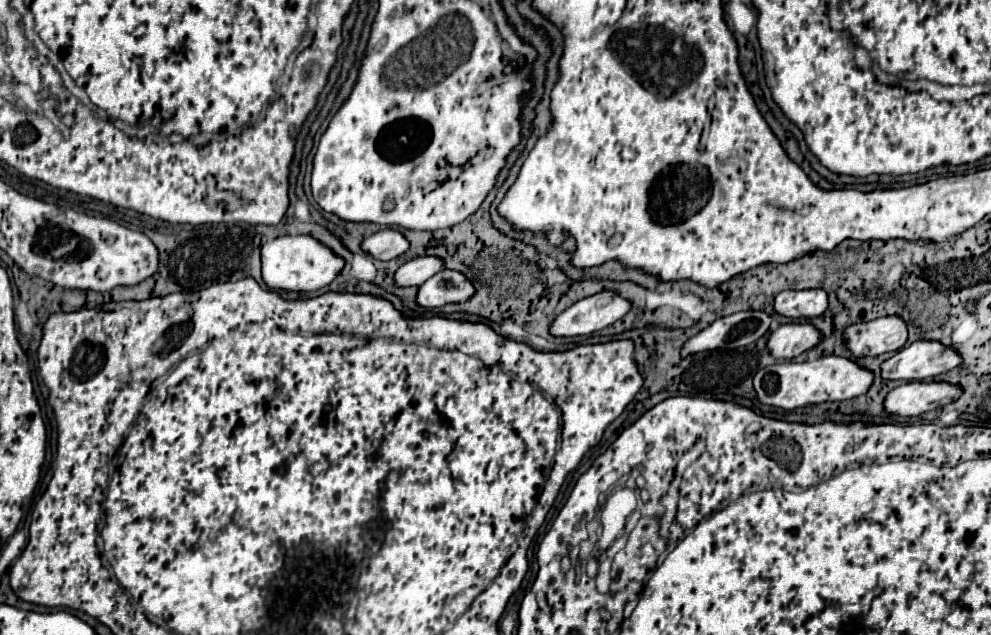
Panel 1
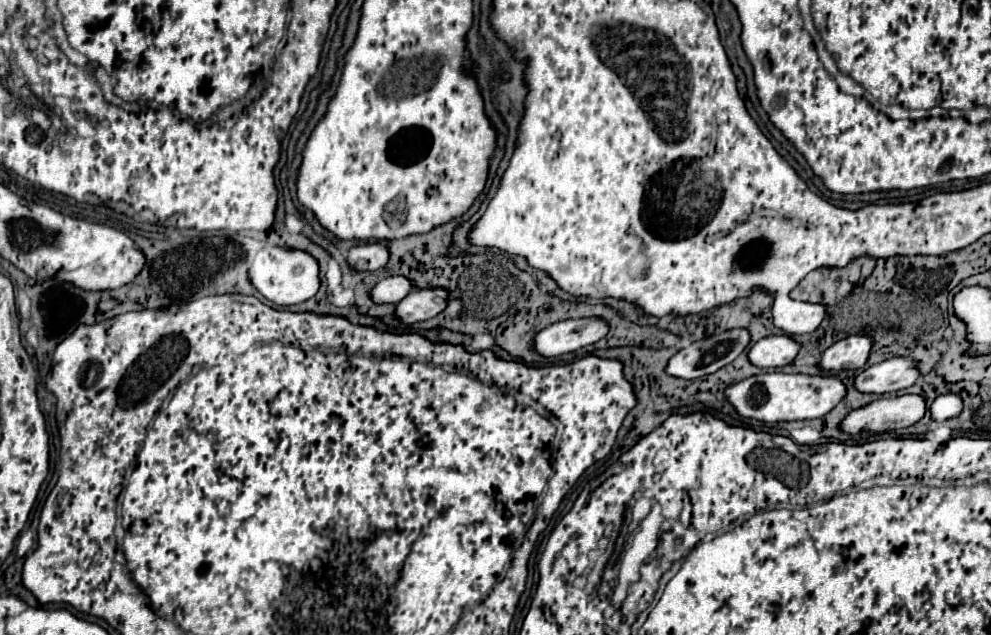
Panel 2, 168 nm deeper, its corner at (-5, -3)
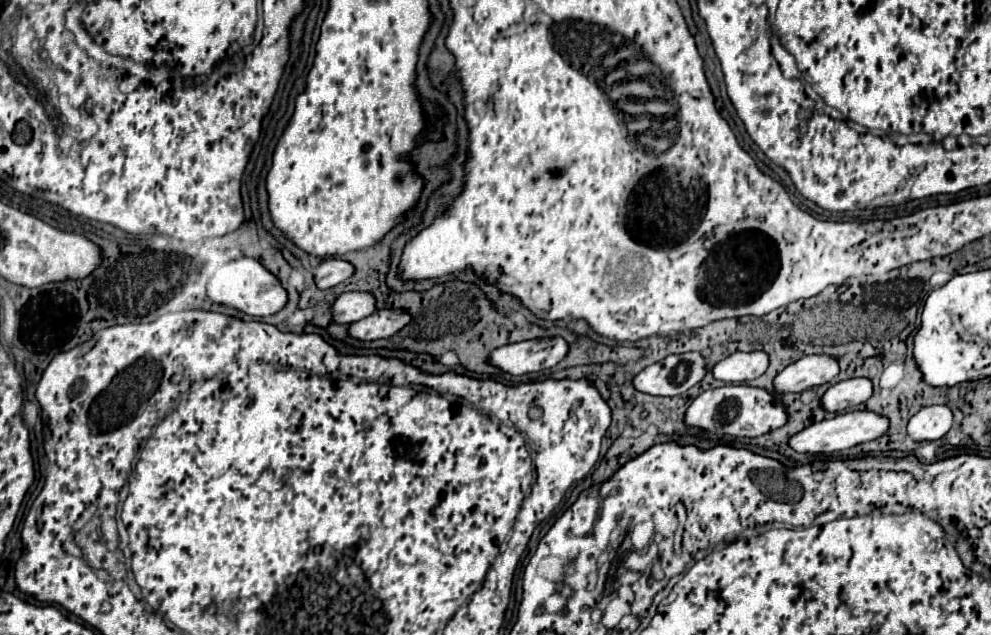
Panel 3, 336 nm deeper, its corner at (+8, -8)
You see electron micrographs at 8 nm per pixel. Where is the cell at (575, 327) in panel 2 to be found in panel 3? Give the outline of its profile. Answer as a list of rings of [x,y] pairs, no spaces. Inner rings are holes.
[[[541,338],[525,340],[517,344],[507,344],[491,352],[489,364],[501,368],[507,374],[521,376],[553,368],[569,352],[569,346],[563,338]]]

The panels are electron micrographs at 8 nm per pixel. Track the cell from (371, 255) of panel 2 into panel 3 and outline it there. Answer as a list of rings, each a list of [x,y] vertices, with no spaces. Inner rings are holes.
[[[327,258],[313,272],[315,284],[319,290],[333,288],[339,282],[345,282],[351,274],[353,274],[353,266],[341,258]]]

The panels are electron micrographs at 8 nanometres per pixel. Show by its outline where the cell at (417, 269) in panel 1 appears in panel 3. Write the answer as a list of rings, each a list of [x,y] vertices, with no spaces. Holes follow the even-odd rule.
[[[345,292],[331,306],[335,324],[353,324],[375,312],[375,298],[369,292]]]

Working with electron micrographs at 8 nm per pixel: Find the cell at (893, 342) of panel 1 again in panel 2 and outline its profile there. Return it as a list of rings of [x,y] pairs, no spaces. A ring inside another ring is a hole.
[[[848,335],[828,347],[820,359],[822,369],[840,371],[840,369],[860,369],[866,365],[874,341],[868,335]]]

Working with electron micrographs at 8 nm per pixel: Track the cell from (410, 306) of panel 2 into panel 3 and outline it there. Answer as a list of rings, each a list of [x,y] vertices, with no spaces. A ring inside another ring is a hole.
[[[377,310],[371,316],[349,326],[349,336],[355,340],[371,342],[379,338],[389,338],[399,332],[409,322],[409,314],[401,310]]]

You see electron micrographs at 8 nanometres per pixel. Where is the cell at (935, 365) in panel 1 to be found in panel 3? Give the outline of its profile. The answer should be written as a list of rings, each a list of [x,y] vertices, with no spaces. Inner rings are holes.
[[[851,378],[843,382],[835,382],[829,386],[829,390],[821,398],[821,408],[825,412],[837,414],[847,408],[859,406],[861,402],[867,402],[873,394],[873,384],[867,378]]]

